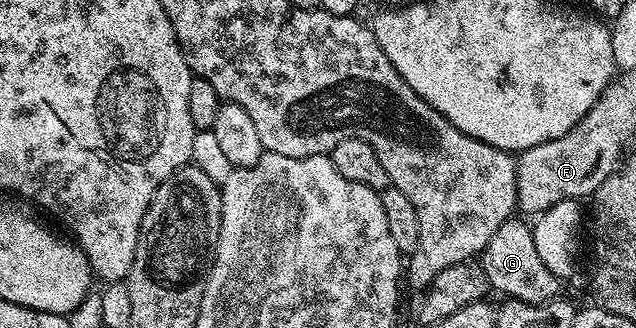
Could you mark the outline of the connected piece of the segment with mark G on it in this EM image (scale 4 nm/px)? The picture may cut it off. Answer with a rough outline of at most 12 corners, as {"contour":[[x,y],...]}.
{"contour":[[532,226],[493,231],[481,264],[507,299],[556,300],[561,281],[537,255]]}

